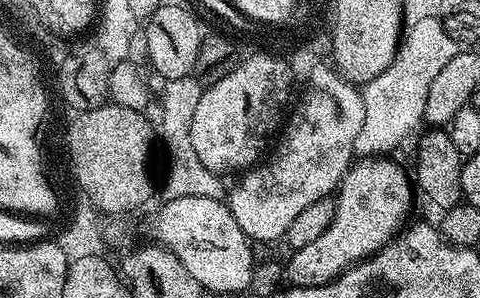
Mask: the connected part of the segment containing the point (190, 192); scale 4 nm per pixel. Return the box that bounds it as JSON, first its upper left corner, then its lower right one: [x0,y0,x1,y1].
[159,75,227,200]

